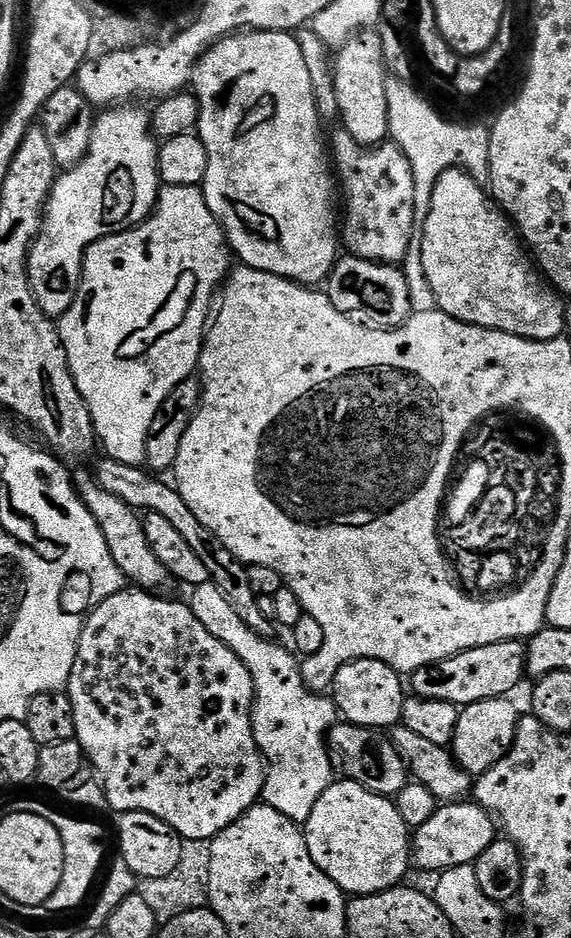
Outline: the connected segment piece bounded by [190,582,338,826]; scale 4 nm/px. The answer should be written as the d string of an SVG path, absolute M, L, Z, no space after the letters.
M198 584L191 592L190 607L194 618L198 618L218 642L230 646L252 675L256 691L256 699L252 701L252 730L256 746L266 761L263 803L274 806L278 814L286 814L286 818L303 826L318 798L322 798L334 783L334 760L328 754L327 738L328 731L338 720L336 701L331 695L308 689L304 685L306 677L301 671L301 661L282 645L275 644L275 639L258 635L250 625L242 622L238 610L216 584Z

